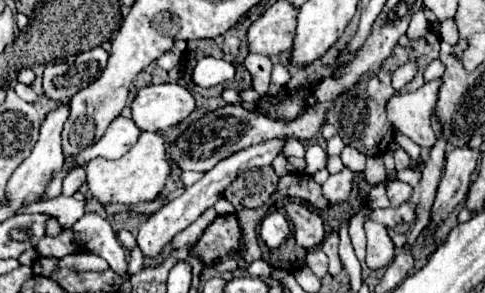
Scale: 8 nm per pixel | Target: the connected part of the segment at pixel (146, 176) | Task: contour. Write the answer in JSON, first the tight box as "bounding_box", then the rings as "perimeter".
{"bounding_box":[86,132,172,204],"perimeter":[[[142,132],[138,142],[122,158],[90,160],[86,166],[86,182],[92,196],[102,204],[110,204],[110,202],[136,204],[142,200],[154,200],[162,192],[170,172],[172,172],[172,164],[168,158],[164,136],[160,132]]]}

